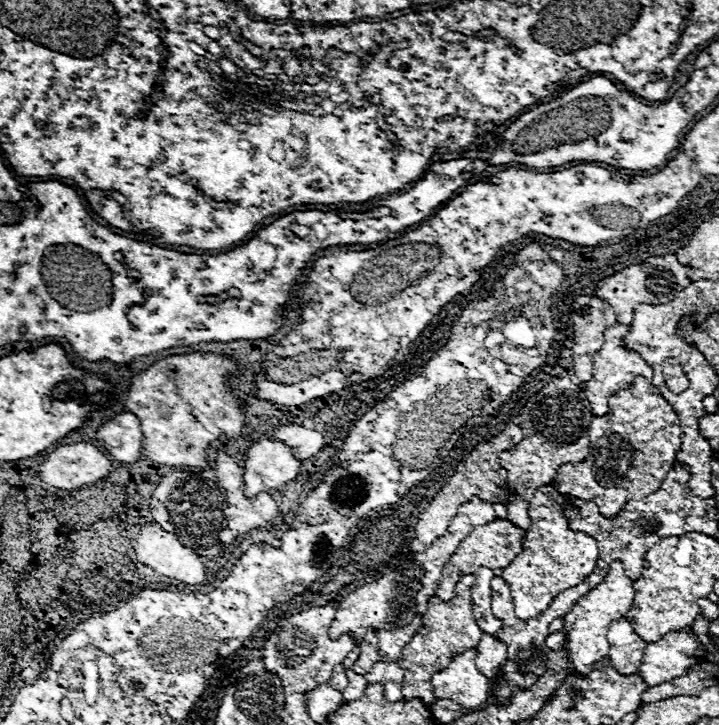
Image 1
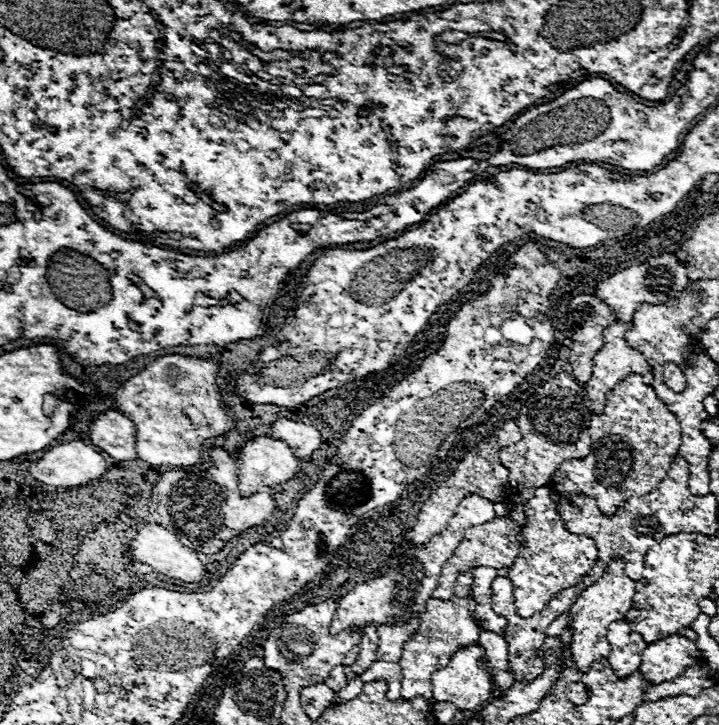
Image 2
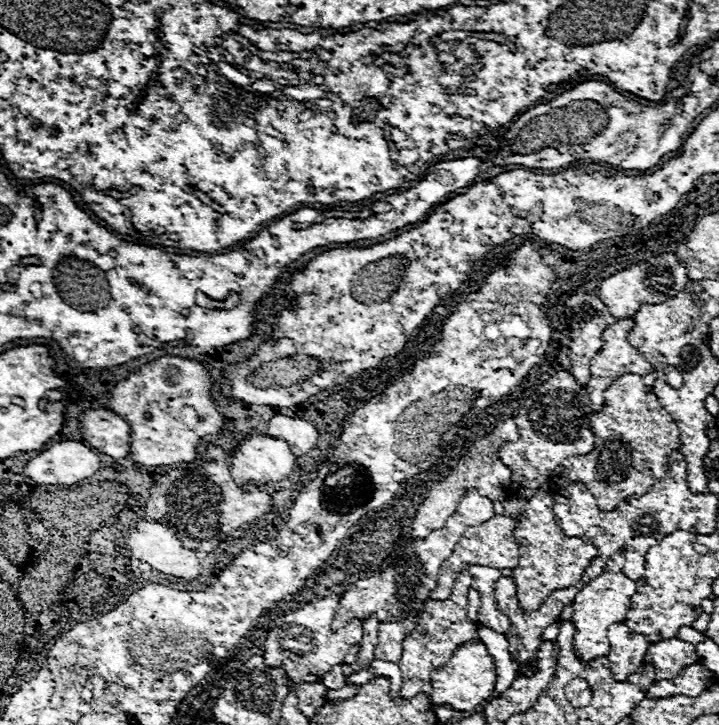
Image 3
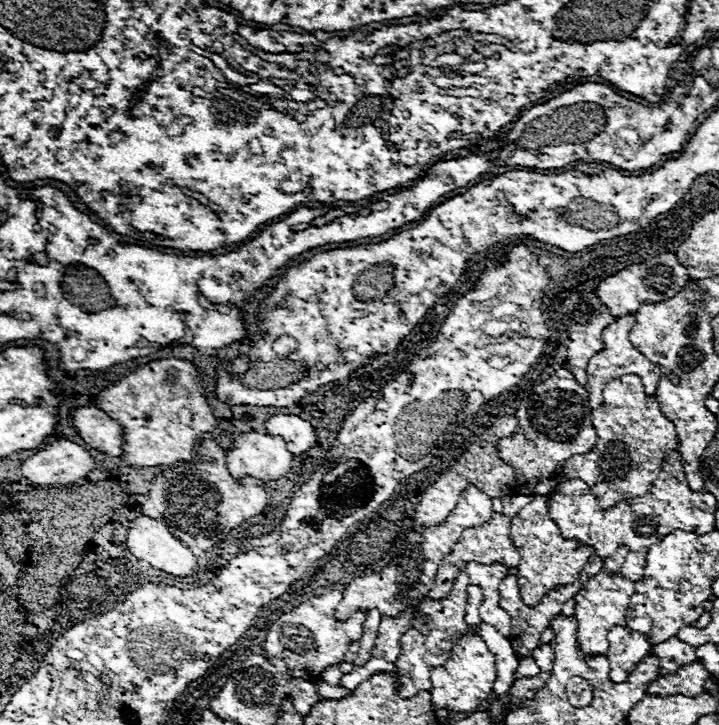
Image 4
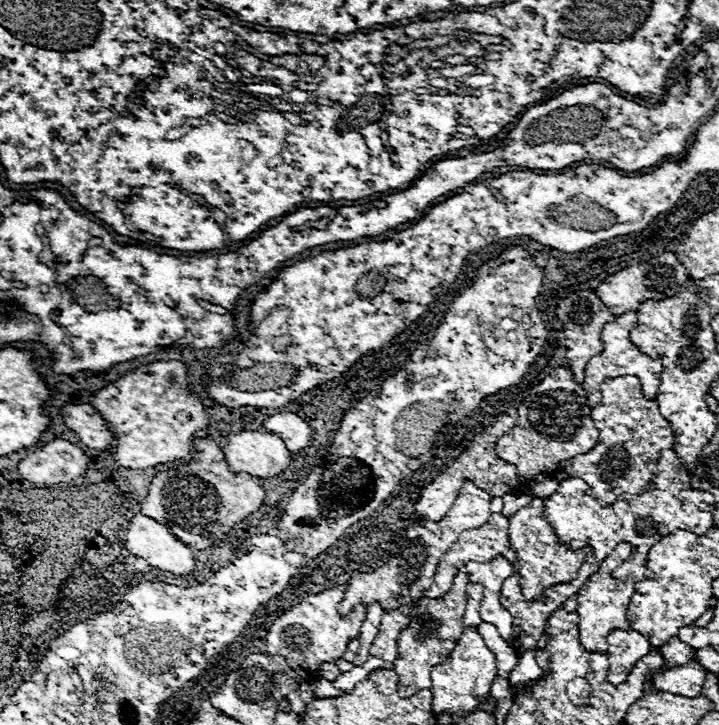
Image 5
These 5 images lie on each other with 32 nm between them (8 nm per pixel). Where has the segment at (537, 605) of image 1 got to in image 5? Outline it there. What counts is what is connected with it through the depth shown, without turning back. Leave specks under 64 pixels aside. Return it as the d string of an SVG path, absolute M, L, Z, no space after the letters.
M534 498L528 506L520 508L510 520L508 520L508 540L512 550L518 554L520 560L520 586L522 586L522 594L528 602L536 600L544 588L550 588L554 584L562 584L562 582L570 582L572 578L576 578L578 570L582 568L582 564L586 562L588 556L588 548L580 548L576 552L570 552L568 548L560 546L554 532L550 530L550 524L546 522L544 514L544 500Z

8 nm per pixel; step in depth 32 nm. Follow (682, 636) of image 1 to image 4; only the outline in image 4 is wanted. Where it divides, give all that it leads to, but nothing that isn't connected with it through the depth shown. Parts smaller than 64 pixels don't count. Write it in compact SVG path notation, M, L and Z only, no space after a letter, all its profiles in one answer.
M670 638L668 642L652 646L650 654L656 654L660 658L660 674L670 674L680 666L696 660L694 648L688 646L686 642L680 642L678 638Z

